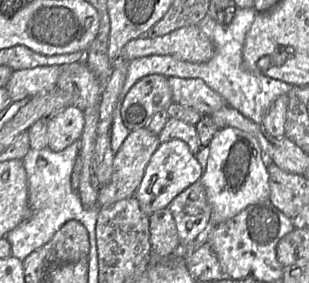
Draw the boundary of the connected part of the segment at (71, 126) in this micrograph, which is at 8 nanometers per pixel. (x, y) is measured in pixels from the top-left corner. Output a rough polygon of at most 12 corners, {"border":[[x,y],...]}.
{"border":[[68,106],[48,118],[47,147],[79,140],[84,111]]}

